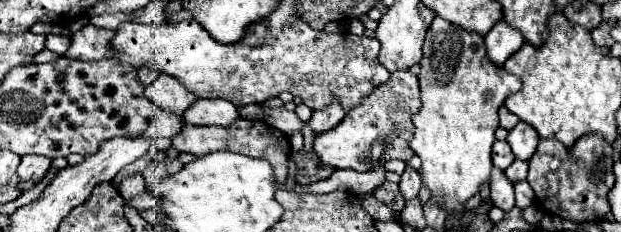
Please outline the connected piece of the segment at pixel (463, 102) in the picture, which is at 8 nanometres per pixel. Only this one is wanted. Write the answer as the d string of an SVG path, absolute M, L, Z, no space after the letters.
M437 16L429 26L427 38L423 44L419 86L421 86L423 106L419 114L413 118L413 124L417 130L409 146L421 158L419 174L423 184L431 192L431 202L443 206L447 210L447 216L453 216L455 212L465 212L465 202L471 196L479 194L481 184L489 182L489 176L493 170L491 144L495 140L495 130L499 128L497 110L509 94L521 90L521 80L505 72L501 66L495 66L487 60L481 36L473 32L465 32L459 26L453 26L451 22L445 22L443 18Z

